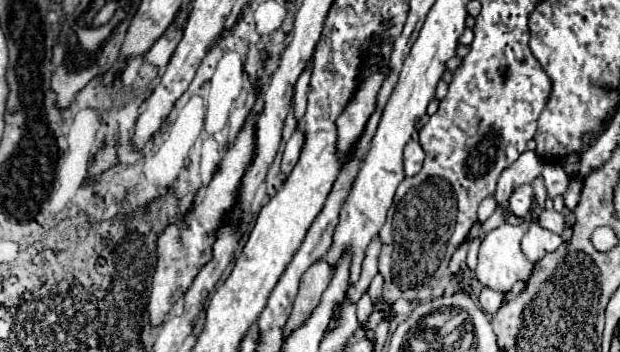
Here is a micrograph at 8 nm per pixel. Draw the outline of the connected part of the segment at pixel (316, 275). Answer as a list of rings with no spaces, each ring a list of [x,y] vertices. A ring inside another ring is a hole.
[[[325,259],[309,265],[309,269],[303,273],[299,293],[293,305],[291,321],[287,321],[287,333],[291,333],[291,329],[295,329],[295,325],[299,325],[299,321],[303,321],[303,317],[307,317],[307,313],[311,313],[315,305],[319,305],[319,297],[323,289],[327,289],[331,281],[331,273],[333,267]]]

